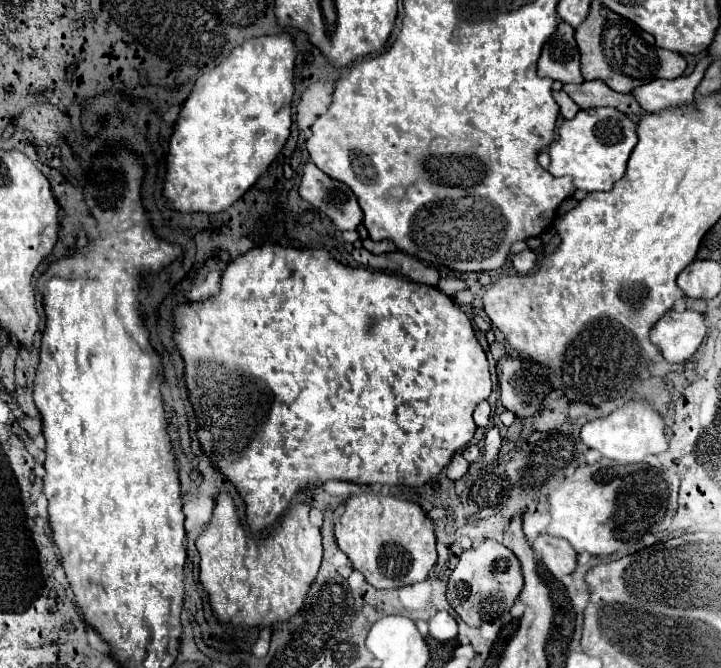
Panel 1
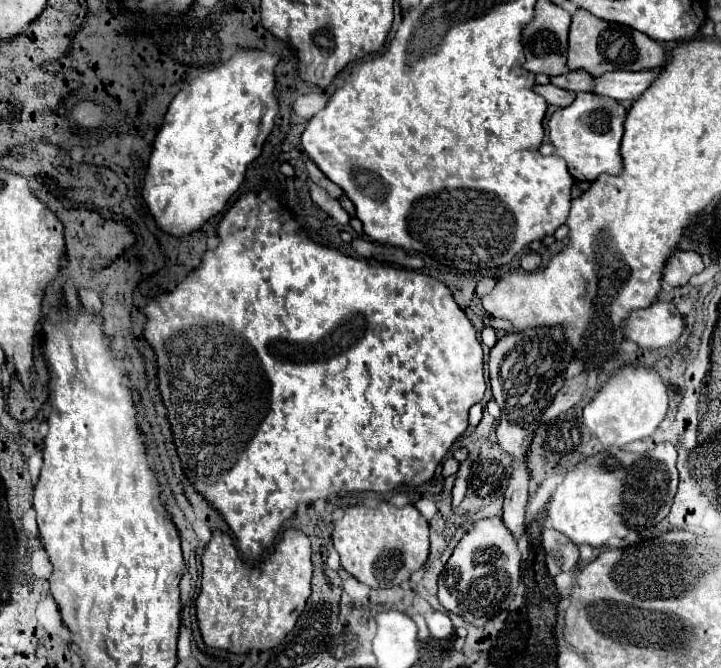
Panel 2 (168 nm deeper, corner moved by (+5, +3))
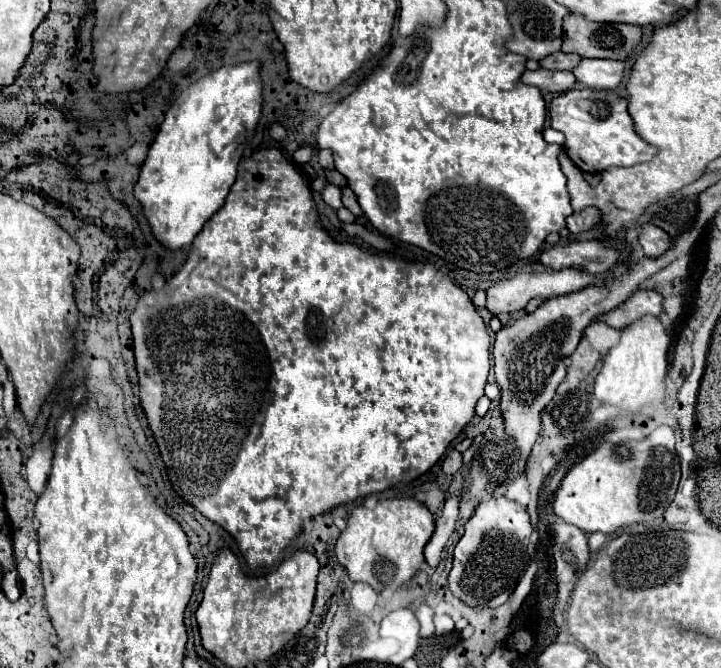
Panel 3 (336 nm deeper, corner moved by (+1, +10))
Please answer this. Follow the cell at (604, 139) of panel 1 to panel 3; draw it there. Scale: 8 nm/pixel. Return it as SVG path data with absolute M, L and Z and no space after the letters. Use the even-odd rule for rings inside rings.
M571 89L565 95L559 95L551 101L551 127L559 129L565 135L565 153L567 157L587 173L605 171L607 167L633 167L645 163L653 157L655 149L645 145L635 129L633 119L627 113L627 99L615 91L597 91L597 89Z

